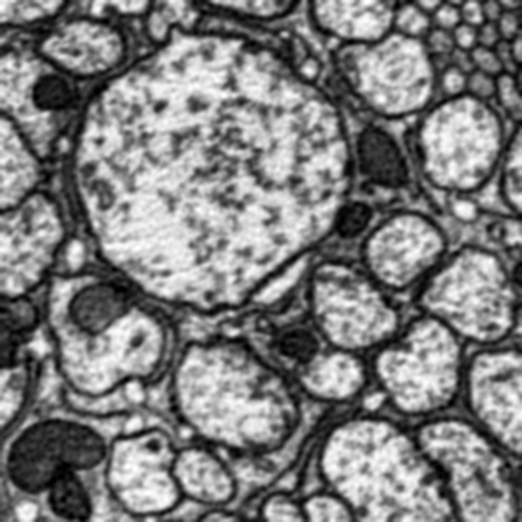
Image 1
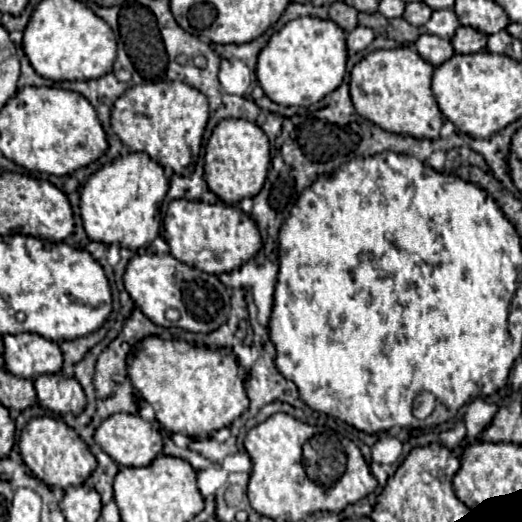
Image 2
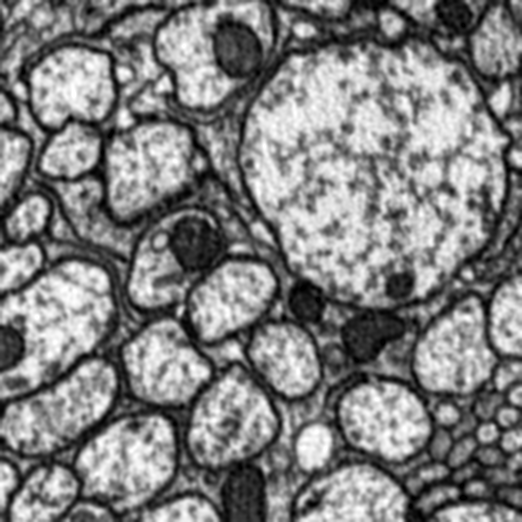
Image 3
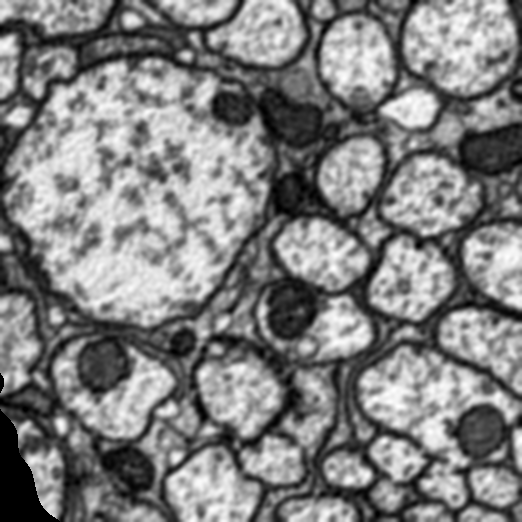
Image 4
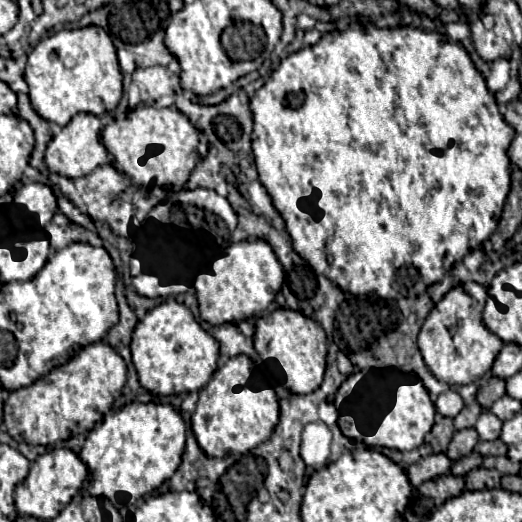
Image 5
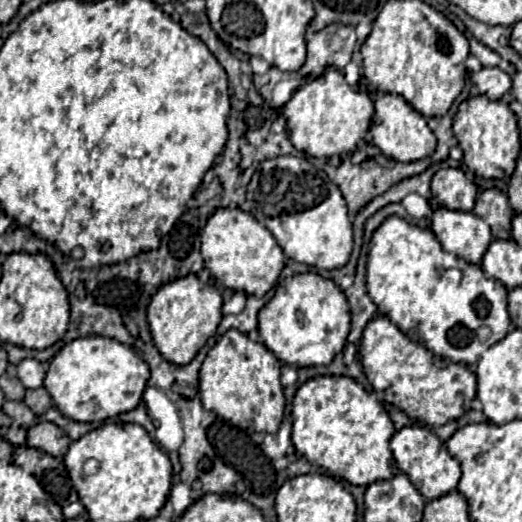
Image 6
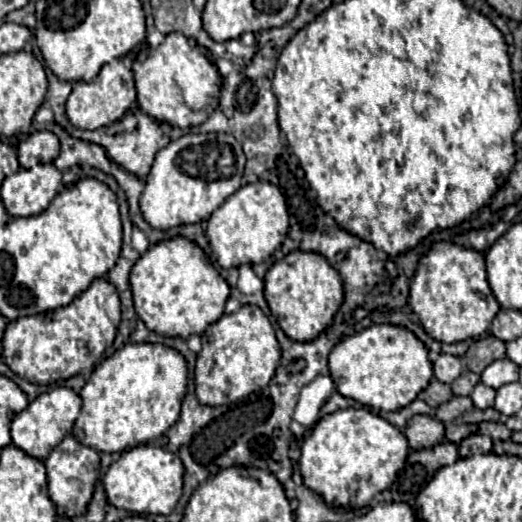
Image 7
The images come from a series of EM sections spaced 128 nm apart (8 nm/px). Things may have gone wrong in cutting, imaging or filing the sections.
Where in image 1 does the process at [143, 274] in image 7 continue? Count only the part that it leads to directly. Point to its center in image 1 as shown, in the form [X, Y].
[422, 371]

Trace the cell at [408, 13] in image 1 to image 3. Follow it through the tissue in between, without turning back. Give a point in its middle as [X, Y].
[510, 372]

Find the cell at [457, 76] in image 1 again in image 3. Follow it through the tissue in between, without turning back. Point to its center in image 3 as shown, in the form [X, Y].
[447, 415]

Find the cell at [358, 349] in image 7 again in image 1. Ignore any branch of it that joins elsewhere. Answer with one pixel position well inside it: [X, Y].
[461, 140]

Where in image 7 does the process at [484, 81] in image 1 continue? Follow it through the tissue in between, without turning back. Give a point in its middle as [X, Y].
[436, 392]

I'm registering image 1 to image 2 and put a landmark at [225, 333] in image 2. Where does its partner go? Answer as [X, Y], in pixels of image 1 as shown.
[250, 337]

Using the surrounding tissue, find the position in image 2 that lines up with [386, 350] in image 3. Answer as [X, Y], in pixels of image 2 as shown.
[336, 128]

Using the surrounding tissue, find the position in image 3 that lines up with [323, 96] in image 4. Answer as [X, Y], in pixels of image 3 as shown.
[371, 368]

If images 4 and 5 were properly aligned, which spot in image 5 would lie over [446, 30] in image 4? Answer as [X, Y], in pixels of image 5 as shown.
[371, 507]

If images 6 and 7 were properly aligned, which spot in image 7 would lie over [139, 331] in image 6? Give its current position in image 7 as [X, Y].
[341, 320]

